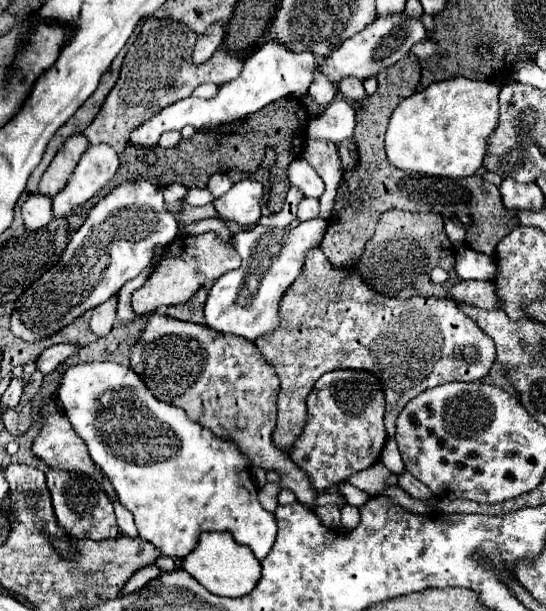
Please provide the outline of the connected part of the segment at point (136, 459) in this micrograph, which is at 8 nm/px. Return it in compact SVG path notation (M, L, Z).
M90 362L70 366L56 390L58 402L76 434L86 442L92 460L112 482L118 502L132 512L142 540L154 544L164 556L188 556L204 532L230 532L238 544L248 546L258 560L274 546L276 520L258 502L258 488L252 482L252 460L232 440L220 440L190 420L182 408L156 400L132 368L116 362Z

